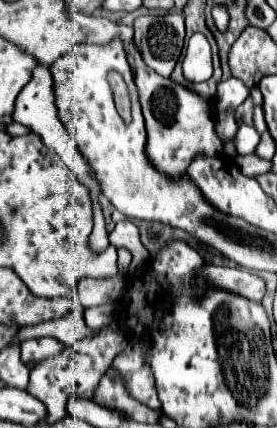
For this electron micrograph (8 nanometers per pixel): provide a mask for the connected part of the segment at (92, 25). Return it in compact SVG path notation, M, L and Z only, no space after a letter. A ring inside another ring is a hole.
M76 16L82 24L82 38L76 42L92 42L92 44L106 44L118 38L124 44L128 64L134 74L134 82L138 86L142 114L146 122L146 156L150 164L170 178L180 178L186 174L186 168L196 156L220 156L222 154L222 140L218 140L214 132L214 106L212 102L204 100L192 90L186 90L172 82L170 78L162 78L156 72L146 68L144 60L138 56L138 50L132 42L132 28L124 24L114 24L108 18L96 16Z

